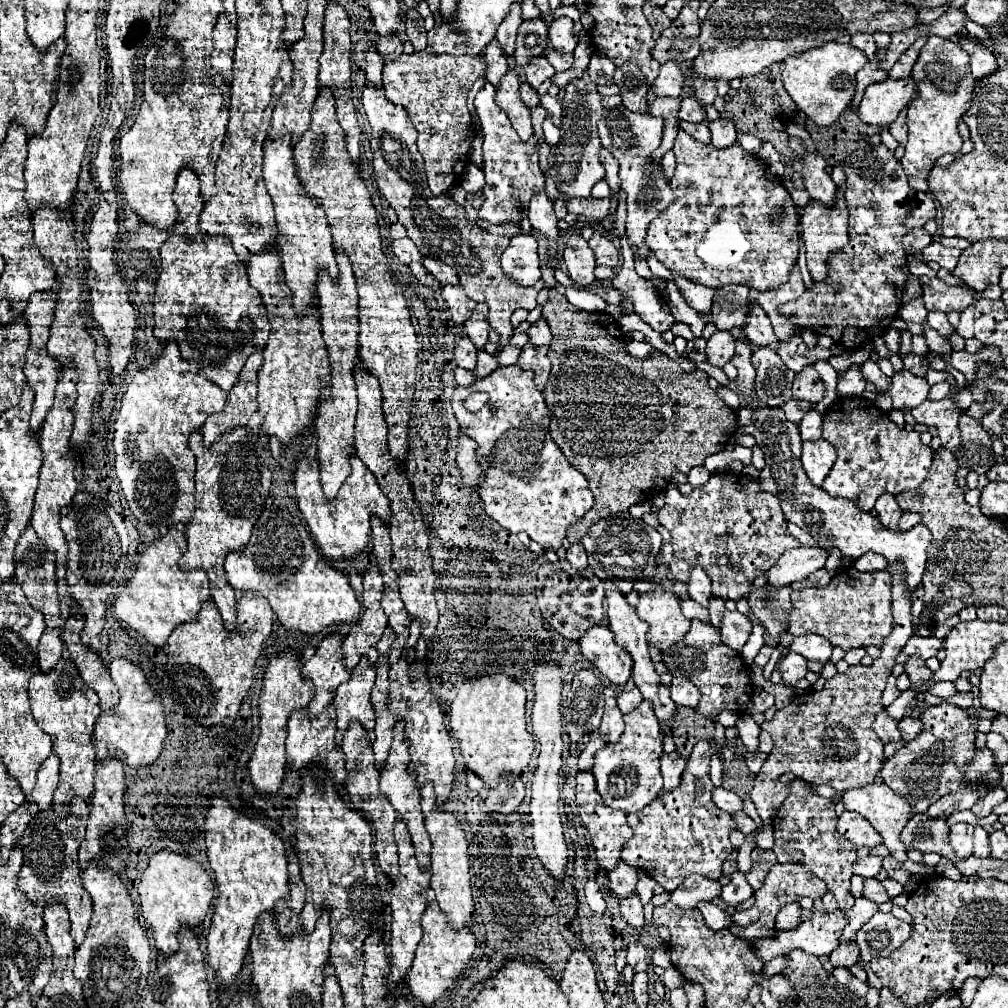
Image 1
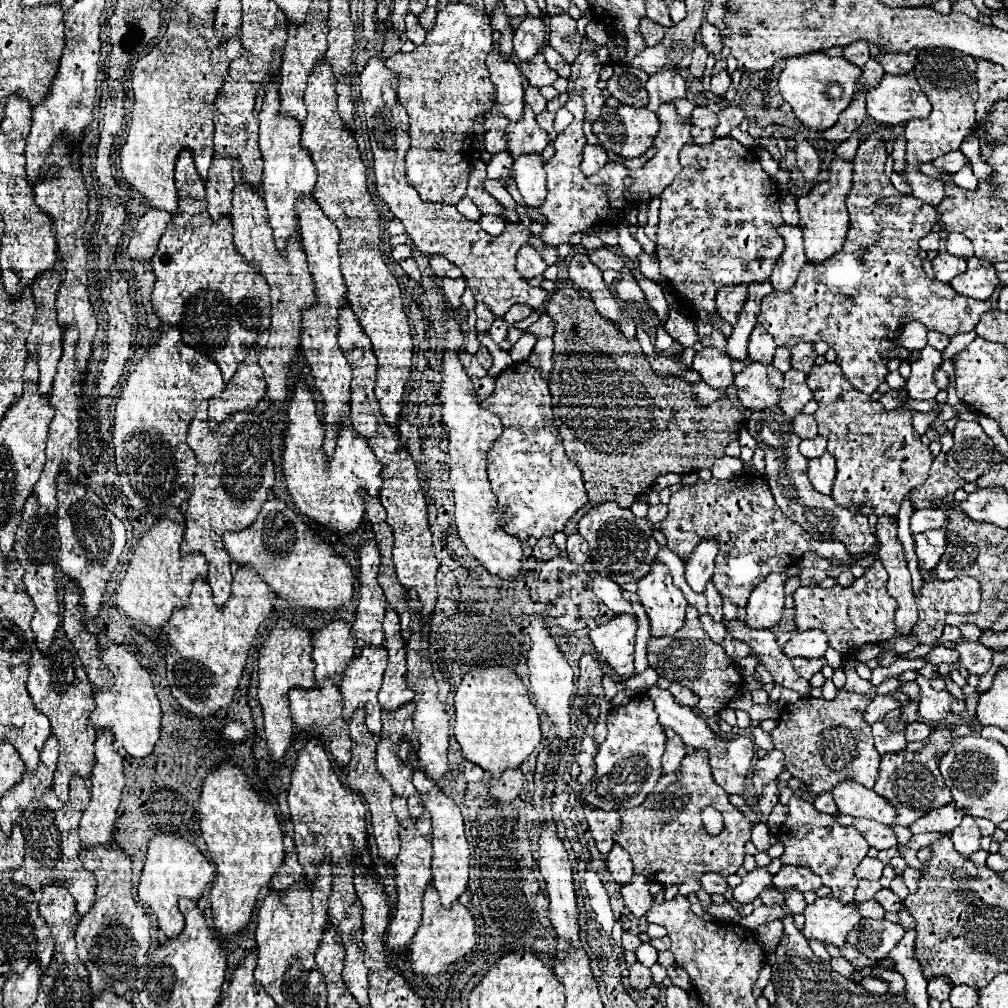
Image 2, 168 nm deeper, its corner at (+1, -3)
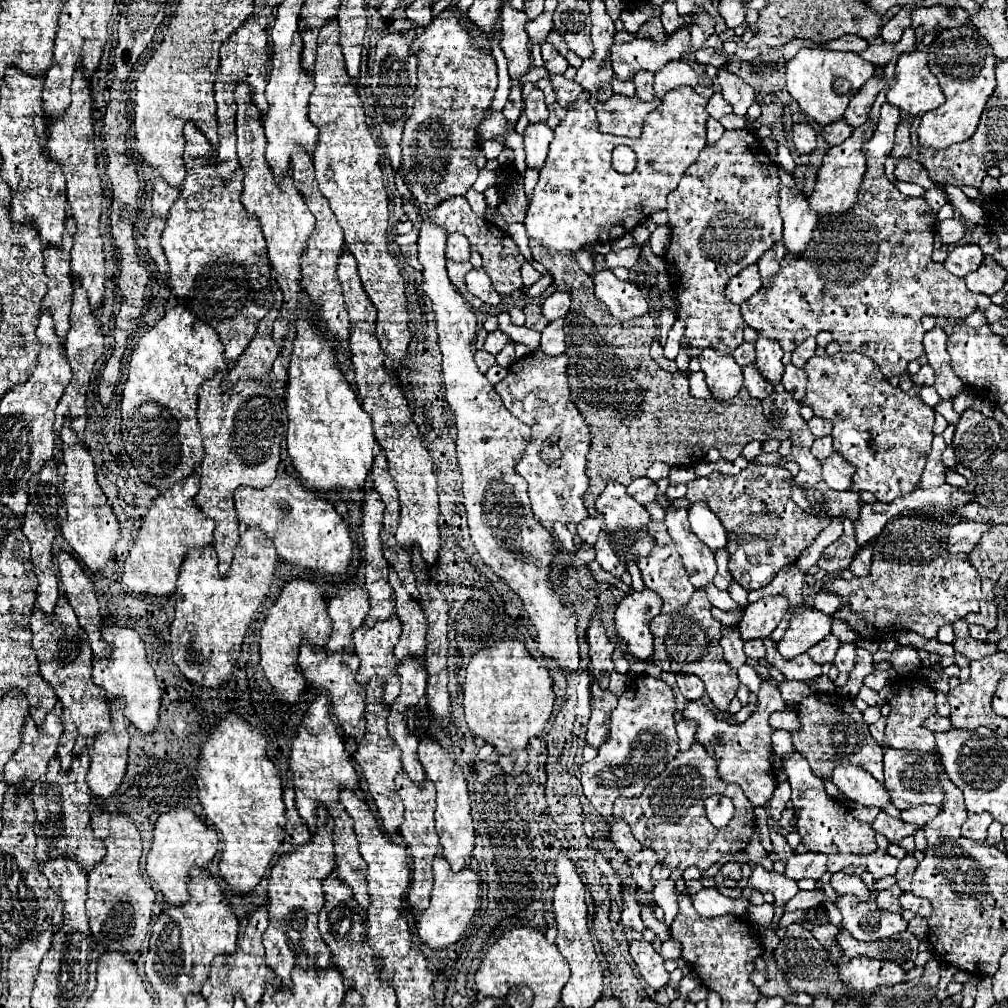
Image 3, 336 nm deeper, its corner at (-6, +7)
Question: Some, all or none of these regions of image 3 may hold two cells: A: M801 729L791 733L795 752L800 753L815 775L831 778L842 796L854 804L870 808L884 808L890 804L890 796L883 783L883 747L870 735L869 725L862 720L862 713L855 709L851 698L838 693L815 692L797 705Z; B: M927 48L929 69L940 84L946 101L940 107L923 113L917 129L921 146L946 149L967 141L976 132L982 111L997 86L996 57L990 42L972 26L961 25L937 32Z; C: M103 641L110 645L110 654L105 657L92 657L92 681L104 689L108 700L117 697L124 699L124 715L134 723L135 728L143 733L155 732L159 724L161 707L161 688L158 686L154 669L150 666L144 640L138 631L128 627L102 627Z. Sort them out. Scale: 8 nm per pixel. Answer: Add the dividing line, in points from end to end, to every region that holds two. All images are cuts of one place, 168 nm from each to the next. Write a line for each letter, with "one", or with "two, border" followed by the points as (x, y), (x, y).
A: two, border (831, 777), (831, 771), (838, 764), (854, 764), (867, 770), (882, 784)
B: one
C: one

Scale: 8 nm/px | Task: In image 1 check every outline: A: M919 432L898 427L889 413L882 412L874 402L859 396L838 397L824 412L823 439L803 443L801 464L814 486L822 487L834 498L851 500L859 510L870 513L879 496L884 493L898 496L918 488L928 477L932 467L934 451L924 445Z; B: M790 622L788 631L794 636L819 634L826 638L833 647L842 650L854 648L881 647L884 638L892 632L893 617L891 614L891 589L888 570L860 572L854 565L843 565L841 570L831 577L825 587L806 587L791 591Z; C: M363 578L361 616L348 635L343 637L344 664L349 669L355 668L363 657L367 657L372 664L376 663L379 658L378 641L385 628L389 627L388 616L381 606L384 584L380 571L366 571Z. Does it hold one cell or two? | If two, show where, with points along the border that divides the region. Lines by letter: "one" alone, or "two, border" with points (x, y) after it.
A: two, border (823, 439), (833, 447), (836, 456), (821, 486)
B: one
C: one

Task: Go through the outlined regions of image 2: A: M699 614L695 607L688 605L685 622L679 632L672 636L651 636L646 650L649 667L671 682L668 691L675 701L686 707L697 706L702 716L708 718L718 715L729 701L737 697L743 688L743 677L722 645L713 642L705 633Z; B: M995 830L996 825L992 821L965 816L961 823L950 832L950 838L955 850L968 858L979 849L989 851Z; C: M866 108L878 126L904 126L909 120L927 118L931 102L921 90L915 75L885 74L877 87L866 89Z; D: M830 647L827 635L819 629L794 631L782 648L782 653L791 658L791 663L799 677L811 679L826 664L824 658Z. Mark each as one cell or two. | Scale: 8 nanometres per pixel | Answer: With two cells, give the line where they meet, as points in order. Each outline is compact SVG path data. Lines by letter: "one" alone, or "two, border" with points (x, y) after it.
A: two, border (671, 684), (677, 682), (689, 688), (697, 696), (697, 706)
B: two, border (974, 818), (974, 823), (980, 832), (980, 848)
C: one
D: two, border (823, 657), (807, 658), (795, 656), (791, 659)

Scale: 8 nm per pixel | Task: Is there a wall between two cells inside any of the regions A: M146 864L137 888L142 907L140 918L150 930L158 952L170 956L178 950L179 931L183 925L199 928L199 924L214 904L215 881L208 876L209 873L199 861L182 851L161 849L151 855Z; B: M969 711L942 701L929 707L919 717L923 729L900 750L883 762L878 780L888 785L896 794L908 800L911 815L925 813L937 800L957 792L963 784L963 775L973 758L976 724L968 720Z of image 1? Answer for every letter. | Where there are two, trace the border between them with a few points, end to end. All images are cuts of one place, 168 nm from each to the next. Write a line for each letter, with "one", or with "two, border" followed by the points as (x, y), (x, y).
A: one
B: one

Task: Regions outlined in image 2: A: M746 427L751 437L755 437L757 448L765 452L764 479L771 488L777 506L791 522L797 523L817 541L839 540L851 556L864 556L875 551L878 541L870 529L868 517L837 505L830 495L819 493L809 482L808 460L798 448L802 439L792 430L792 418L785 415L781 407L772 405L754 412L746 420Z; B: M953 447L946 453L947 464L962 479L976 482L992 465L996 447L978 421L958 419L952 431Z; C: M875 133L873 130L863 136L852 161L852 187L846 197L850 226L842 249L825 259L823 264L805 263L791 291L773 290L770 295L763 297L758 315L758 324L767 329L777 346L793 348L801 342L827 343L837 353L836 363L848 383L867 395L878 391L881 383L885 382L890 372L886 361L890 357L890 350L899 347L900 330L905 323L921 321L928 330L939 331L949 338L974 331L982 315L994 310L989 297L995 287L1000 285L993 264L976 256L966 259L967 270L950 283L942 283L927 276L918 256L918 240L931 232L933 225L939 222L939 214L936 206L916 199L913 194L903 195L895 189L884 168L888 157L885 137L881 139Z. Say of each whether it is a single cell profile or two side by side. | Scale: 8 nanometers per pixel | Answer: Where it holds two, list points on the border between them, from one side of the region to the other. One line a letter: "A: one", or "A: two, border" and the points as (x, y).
A: one
B: one
C: two, border (950, 283), (950, 286), (956, 292), (973, 298), (988, 300)

